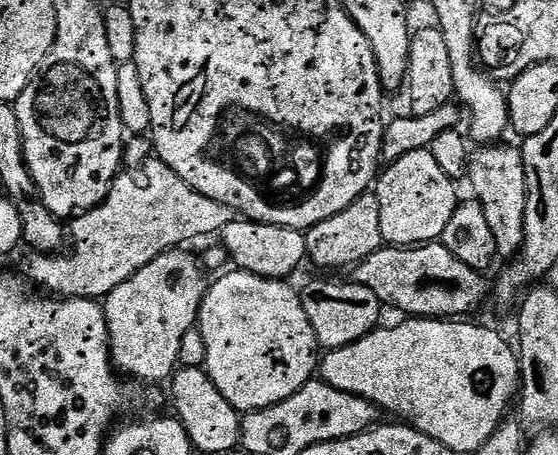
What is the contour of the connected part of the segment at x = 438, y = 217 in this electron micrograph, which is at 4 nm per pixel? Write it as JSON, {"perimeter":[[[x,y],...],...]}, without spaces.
{"perimeter":[[[428,149],[408,153],[386,168],[376,179],[383,244],[392,247],[421,247],[441,240],[444,225],[452,221],[452,213],[460,202],[458,191],[454,188],[457,187],[455,180],[450,179],[448,173],[440,169],[440,165],[436,165],[436,157],[432,157]]]}

